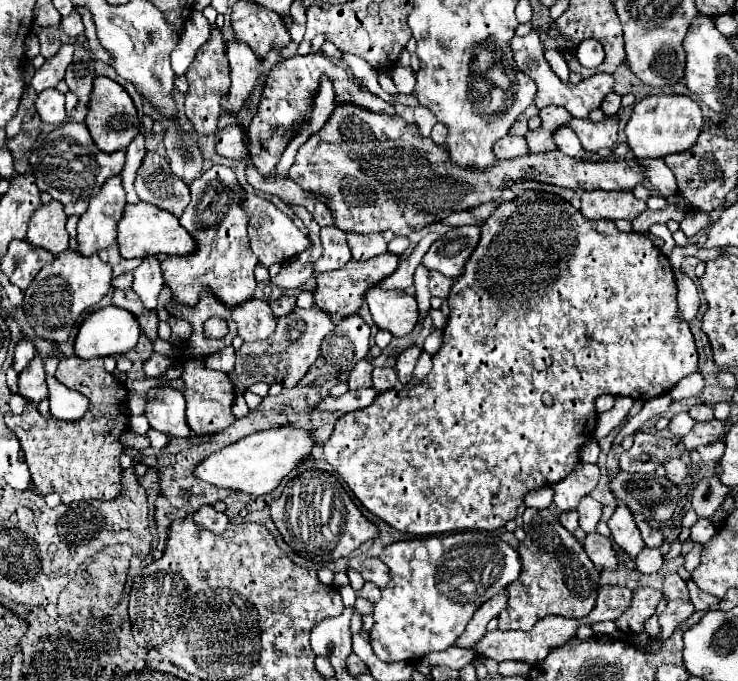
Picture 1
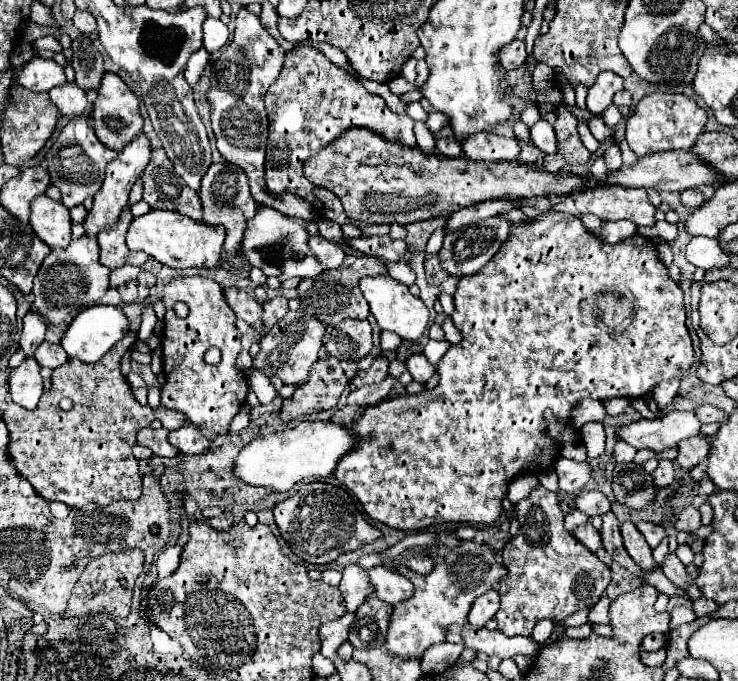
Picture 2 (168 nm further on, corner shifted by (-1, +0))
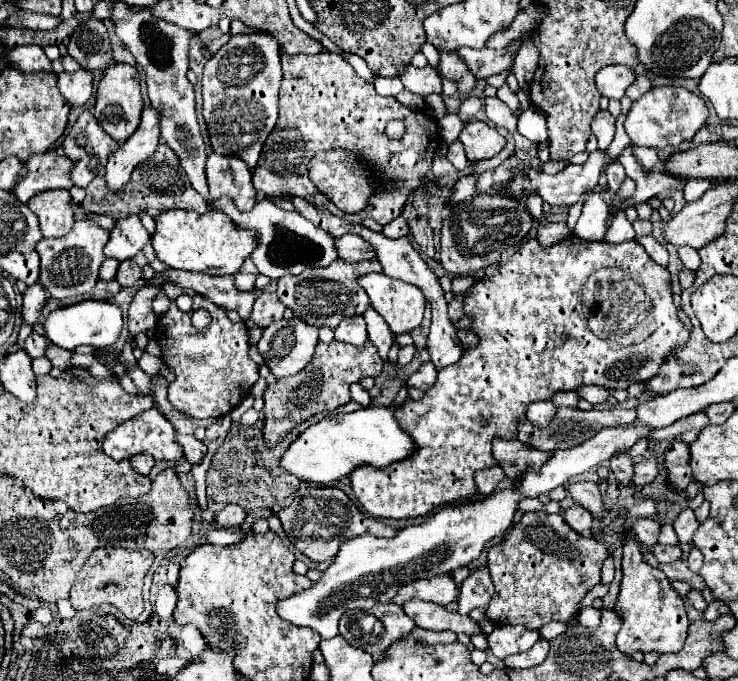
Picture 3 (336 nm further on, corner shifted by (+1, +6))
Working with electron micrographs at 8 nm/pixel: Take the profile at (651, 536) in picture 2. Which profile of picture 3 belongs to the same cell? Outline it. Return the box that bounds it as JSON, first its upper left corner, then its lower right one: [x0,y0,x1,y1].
[633,517,661,547]

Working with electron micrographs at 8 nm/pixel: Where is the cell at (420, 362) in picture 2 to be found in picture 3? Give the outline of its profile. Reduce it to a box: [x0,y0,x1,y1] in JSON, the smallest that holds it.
[407,363,437,391]

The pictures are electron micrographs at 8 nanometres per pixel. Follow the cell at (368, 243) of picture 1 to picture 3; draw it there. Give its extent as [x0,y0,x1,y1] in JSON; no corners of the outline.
[255,51,439,225]

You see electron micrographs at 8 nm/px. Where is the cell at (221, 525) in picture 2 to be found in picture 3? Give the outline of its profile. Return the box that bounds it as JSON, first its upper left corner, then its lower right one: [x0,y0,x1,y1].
[215,505,245,527]

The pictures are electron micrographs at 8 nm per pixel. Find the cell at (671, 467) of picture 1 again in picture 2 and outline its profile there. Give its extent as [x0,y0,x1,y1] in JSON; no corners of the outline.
[653,459,675,487]

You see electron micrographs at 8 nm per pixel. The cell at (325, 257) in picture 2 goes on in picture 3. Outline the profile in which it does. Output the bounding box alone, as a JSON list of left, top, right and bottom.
[335,235,375,263]

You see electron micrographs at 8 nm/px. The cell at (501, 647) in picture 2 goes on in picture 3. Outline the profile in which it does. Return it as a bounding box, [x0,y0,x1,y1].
[403,601,485,635]

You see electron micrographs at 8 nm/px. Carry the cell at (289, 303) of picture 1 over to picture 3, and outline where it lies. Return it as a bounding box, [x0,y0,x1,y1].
[245,291,285,329]

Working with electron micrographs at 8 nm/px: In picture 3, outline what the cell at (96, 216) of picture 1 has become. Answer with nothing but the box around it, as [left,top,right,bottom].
[105,107,159,191]

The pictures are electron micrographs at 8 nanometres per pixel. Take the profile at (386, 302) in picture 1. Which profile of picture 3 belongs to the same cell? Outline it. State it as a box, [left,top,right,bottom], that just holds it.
[359,273,425,335]

